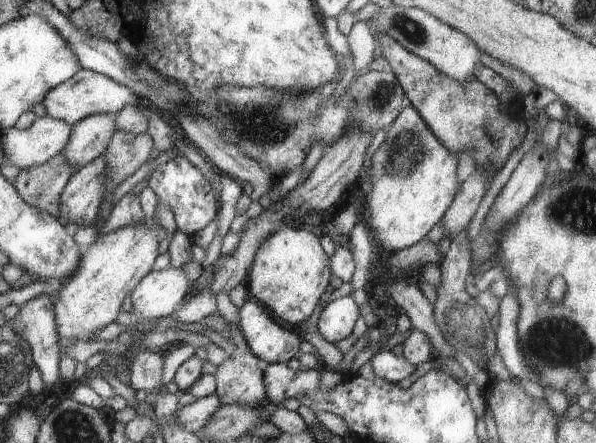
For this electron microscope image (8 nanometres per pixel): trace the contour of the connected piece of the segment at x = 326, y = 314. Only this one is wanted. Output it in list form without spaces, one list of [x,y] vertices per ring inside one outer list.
[[[351,294],[327,304],[321,311],[317,328],[327,342],[336,344],[353,332],[359,318],[359,306],[353,302]]]

